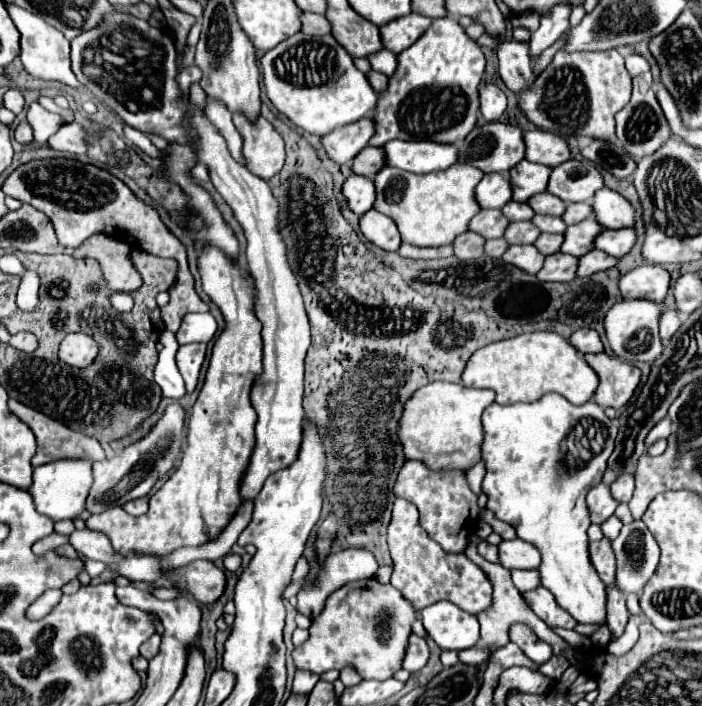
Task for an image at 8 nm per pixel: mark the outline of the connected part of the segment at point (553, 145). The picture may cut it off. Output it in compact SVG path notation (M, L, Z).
M547 130L525 132L523 142L525 142L525 160L545 164L549 168L555 168L557 164L569 160L567 142L561 136L551 134Z

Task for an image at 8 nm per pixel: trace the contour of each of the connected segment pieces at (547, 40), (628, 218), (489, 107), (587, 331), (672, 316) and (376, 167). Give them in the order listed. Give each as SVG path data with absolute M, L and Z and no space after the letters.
M561 4L553 8L549 16L541 18L539 30L535 30L529 40L531 58L537 58L545 48L555 44L555 40L559 40L569 30L569 14L571 14L571 8L565 8L565 4Z
M601 188L593 196L593 216L603 228L633 226L633 206L617 192Z
M491 82L479 88L479 100L481 100L481 114L485 120L499 120L501 114L505 112L507 106L505 94Z
M579 328L571 334L569 342L575 346L577 352L581 354L587 354L587 352L601 352L603 350L603 344L601 344L601 338L599 334L593 330L593 328Z
M663 310L661 318L659 318L659 326L661 326L661 338L669 340L679 330L681 320L679 320L675 310Z
M365 146L351 162L351 172L357 176L373 178L381 168L385 166L385 158L381 148L369 148Z

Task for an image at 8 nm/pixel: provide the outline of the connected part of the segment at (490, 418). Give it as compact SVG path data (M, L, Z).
M545 394L543 398L539 398L537 402L531 402L531 404L509 404L509 406L499 406L499 404L491 404L485 408L483 412L483 444L481 444L481 460L485 462L485 468L487 468L487 474L485 474L485 480L483 480L483 492L487 494L487 510L491 510L499 520L511 524L515 530L517 530L517 536L525 542L531 542L539 552L541 552L541 566L539 566L539 572L541 572L541 586L545 586L559 602L559 606L563 606L577 622L587 622L587 624L605 624L605 602L607 602L607 594L605 594L605 584L601 582L601 578L597 576L597 570L593 568L591 564L591 558L589 558L589 540L587 540L587 528L591 526L591 520L589 520L589 508L587 508L587 502L585 502L585 496L587 492L599 484L603 480L603 474L607 470L607 460L613 452L613 442L615 442L615 436L617 436L617 424L613 420L609 420L603 412L601 406L597 406L593 400L581 404L581 406L575 406L575 404L569 404L569 400L557 396L557 394Z

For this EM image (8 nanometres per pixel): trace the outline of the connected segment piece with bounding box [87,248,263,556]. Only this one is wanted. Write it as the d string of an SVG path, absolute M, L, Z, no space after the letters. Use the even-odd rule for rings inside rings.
M205 248L205 252L201 252L201 256L199 256L199 272L203 278L203 290L221 308L227 328L215 340L205 384L203 384L199 398L189 416L189 438L187 438L187 448L185 448L183 460L181 460L179 468L169 476L169 480L151 496L147 514L133 518L121 506L117 506L117 508L107 508L105 512L95 514L87 520L87 528L105 532L111 538L113 548L123 556L127 556L131 552L149 552L149 554L165 556L165 554L175 552L177 548L207 544L221 534L221 530L231 522L231 518L235 516L237 508L243 502L241 480L247 472L247 466L249 466L249 460L253 454L253 446L255 446L253 428L255 428L255 420L257 420L257 414L249 402L249 392L251 392L255 374L263 372L261 322L253 314L253 300L255 300L253 282L249 280L247 272L243 268L239 268L239 264L225 258L225 254L221 250Z

